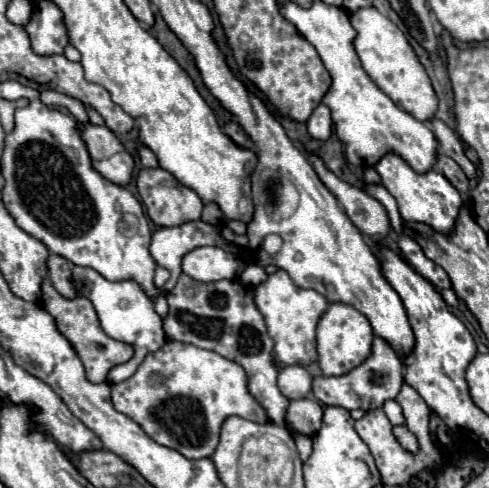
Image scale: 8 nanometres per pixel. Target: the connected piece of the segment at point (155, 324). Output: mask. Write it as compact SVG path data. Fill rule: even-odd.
M74 266L72 274L74 274L76 292L86 296L94 304L100 326L104 328L104 332L108 336L112 336L114 340L124 340L124 342L134 346L134 350L136 350L134 356L126 364L118 364L108 372L108 382L110 384L128 380L136 372L136 368L142 364L142 360L146 358L148 352L160 350L164 346L166 336L164 336L164 330L162 330L162 316L154 310L152 298L134 280L112 282L112 280L106 280L94 268L86 268L86 266Z

